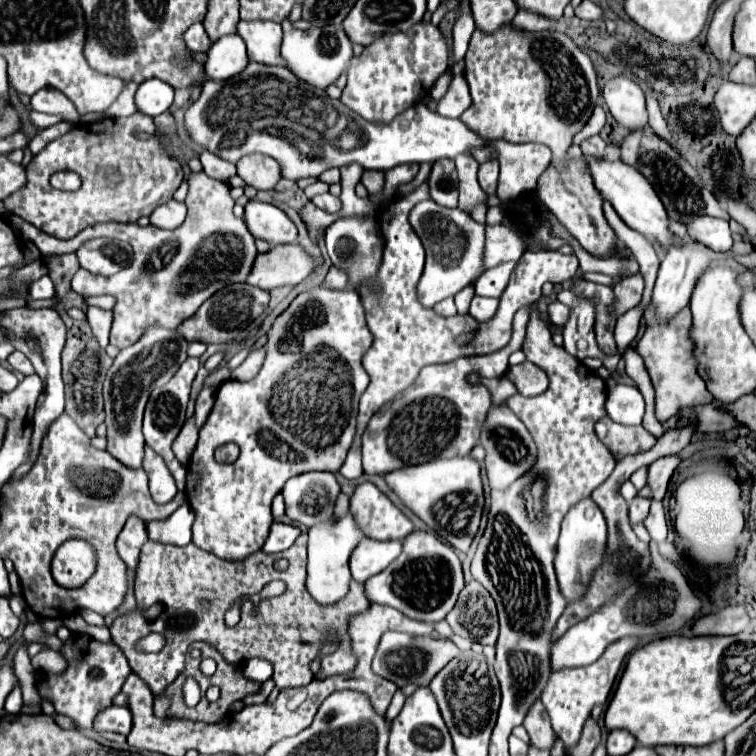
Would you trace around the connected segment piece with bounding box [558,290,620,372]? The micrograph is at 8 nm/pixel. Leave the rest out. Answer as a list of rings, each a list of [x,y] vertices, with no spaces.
[[[564,290],[558,298],[562,304],[572,304],[572,316],[563,328],[563,347],[570,356],[574,356],[576,360],[584,360],[588,356],[596,356],[604,360],[604,366],[608,366],[612,372],[618,364],[620,358],[616,356],[606,356],[596,348],[596,340],[594,340],[594,332],[592,332],[592,304],[580,304],[580,300],[576,300],[576,296],[570,294],[570,290]]]

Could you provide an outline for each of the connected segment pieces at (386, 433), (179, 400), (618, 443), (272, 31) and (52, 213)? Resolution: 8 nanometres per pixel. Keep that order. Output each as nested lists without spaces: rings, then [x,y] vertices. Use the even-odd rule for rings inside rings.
[[[524,306],[514,316],[512,340],[506,348],[486,356],[458,358],[446,364],[426,366],[416,382],[398,394],[394,400],[384,404],[368,422],[362,446],[362,466],[366,474],[388,474],[404,466],[424,464],[432,458],[468,456],[476,446],[488,410],[492,408],[492,396],[486,386],[468,384],[466,376],[478,372],[484,378],[500,378],[508,370],[508,356],[522,350],[526,338],[526,326],[534,306]]]
[[[188,357],[188,360],[180,366],[180,370],[174,374],[174,378],[168,384],[152,390],[146,412],[144,412],[144,438],[146,438],[146,444],[166,460],[166,464],[168,464],[174,480],[176,480],[178,490],[184,490],[186,468],[176,460],[176,456],[172,452],[172,442],[180,432],[180,410],[182,410],[182,424],[186,422],[186,404],[188,404],[190,384],[192,384],[192,380],[194,380],[194,376],[198,372],[198,366],[200,366],[198,358]]]
[[[604,416],[596,422],[596,434],[608,446],[608,450],[616,456],[616,460],[620,460],[620,456],[644,452],[652,448],[652,444],[656,442],[656,438],[642,426],[628,428],[624,424],[614,422],[610,416]]]
[[[238,22],[238,34],[248,46],[248,58],[260,64],[286,66],[280,54],[282,26],[276,22]]]
[[[140,112],[128,118],[106,118],[90,126],[76,126],[72,132],[46,144],[46,148],[32,158],[26,166],[26,190],[16,192],[4,204],[8,212],[62,240],[98,222],[136,222],[172,200],[172,194],[184,180],[182,166],[166,154],[162,142],[152,118]],[[138,132],[150,132],[154,138],[140,140],[136,138]],[[58,170],[74,170],[82,178],[80,190],[68,194],[54,190],[48,180]]]

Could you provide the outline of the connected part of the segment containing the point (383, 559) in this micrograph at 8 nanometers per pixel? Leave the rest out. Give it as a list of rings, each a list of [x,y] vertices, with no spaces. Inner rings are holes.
[[[372,538],[360,540],[350,560],[352,578],[358,582],[366,582],[370,576],[386,570],[400,556],[400,552],[402,552],[400,540],[392,542],[382,542]]]

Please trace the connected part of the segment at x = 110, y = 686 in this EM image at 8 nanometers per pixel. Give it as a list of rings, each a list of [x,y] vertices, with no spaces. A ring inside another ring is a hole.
[[[74,634],[66,644],[64,644],[64,650],[62,650],[62,656],[68,660],[68,670],[58,676],[58,678],[42,678],[40,684],[38,684],[38,690],[44,698],[48,698],[56,712],[58,714],[64,714],[64,716],[70,716],[76,724],[78,730],[94,730],[94,718],[104,710],[104,708],[110,708],[114,702],[112,698],[116,694],[122,692],[122,686],[124,682],[128,680],[130,676],[130,666],[124,658],[124,654],[120,650],[116,650],[116,646],[110,642],[110,644],[102,644],[96,640],[96,644],[92,644],[92,638],[88,634]]]

